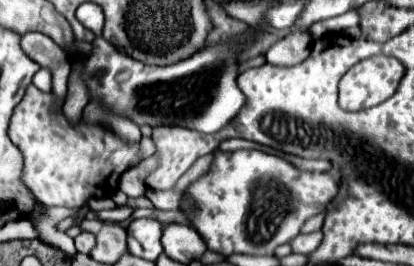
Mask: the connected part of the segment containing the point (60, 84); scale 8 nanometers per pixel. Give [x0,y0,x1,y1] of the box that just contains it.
[22,32,70,107]

